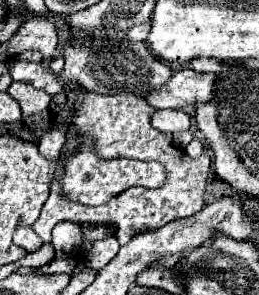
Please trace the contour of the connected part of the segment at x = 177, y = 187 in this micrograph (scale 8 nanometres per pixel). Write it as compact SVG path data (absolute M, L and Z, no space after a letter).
M83 91L83 103L75 115L73 127L79 129L79 135L85 139L91 139L91 149L99 153L101 159L113 159L113 157L129 157L129 159L153 159L161 161L167 169L167 179L161 189L141 189L131 187L125 193L119 193L111 201L99 205L99 207L87 207L77 201L69 201L69 197L63 197L61 193L61 177L65 175L65 161L69 157L69 151L61 151L55 177L51 181L51 195L43 205L43 211L39 219L33 223L33 231L43 239L43 243L51 243L51 229L59 221L73 221L77 225L83 223L103 223L111 225L115 229L115 237L119 239L119 245L127 245L135 235L145 233L149 229L157 229L167 225L173 219L191 217L193 213L201 211L205 201L205 185L207 185L207 173L209 173L209 157L201 155L199 159L193 159L185 153L185 149L177 149L173 145L173 135L153 129L151 115L155 109L143 99L133 93L119 93L119 95L99 95L91 91Z

